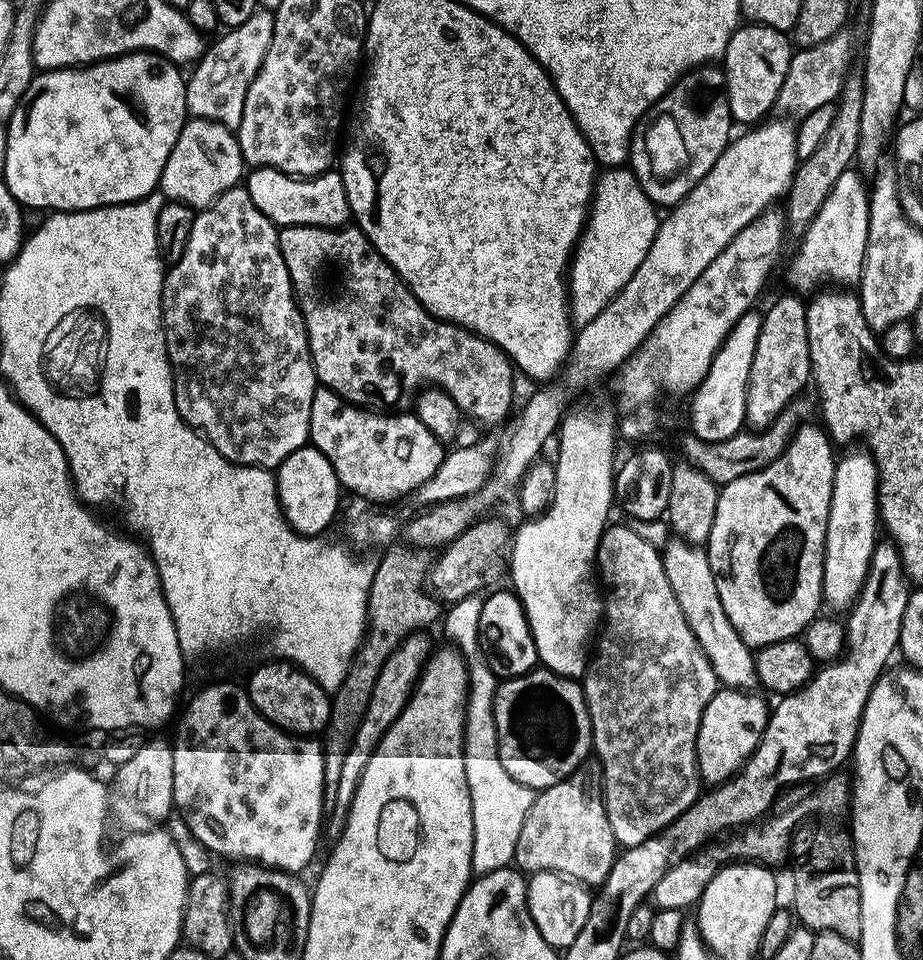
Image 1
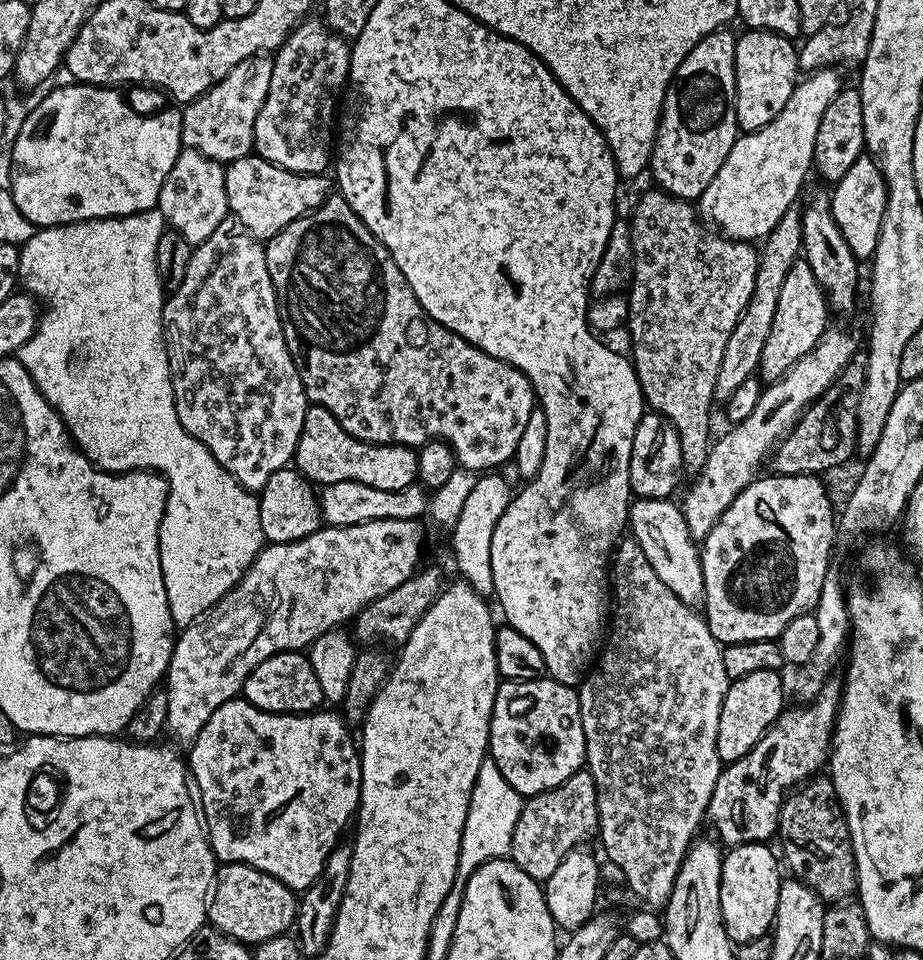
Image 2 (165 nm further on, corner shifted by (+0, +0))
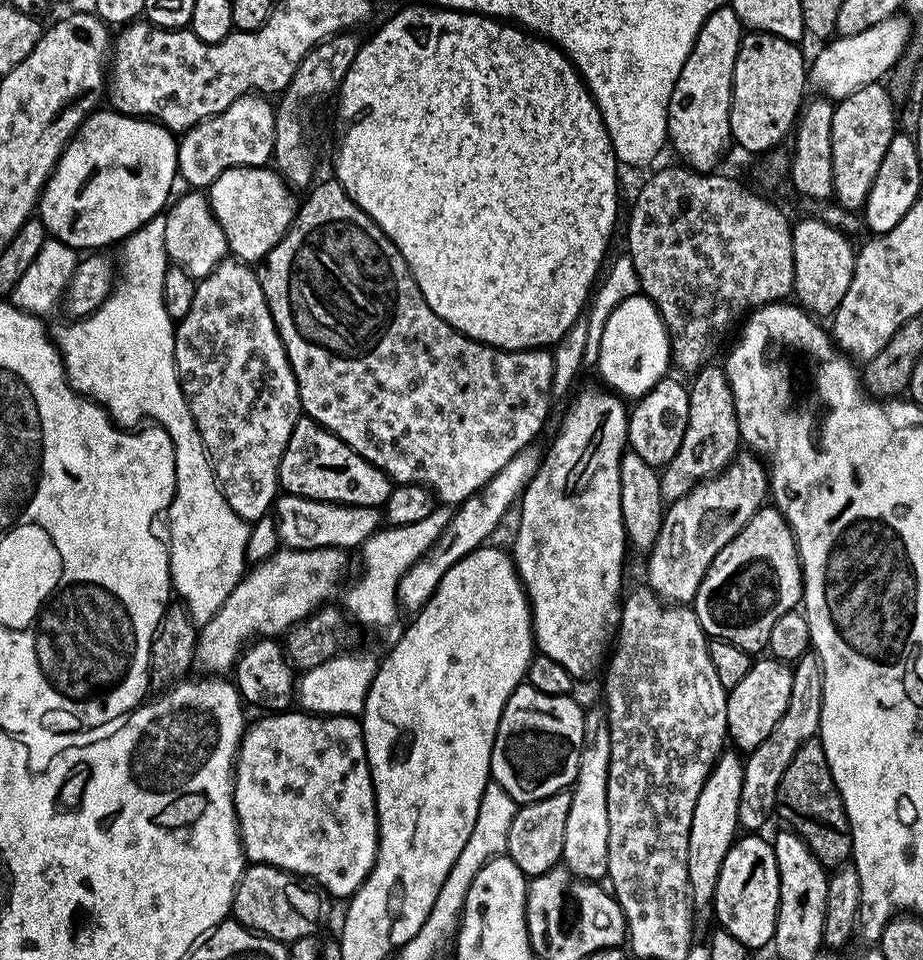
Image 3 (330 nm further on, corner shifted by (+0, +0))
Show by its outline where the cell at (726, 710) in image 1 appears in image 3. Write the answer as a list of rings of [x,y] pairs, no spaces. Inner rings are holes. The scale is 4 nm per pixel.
[[[775,658],[757,659],[752,665],[750,674],[738,682],[738,686],[730,689],[726,706],[726,722],[728,723],[727,739],[737,744],[737,749],[751,750],[762,743],[778,726],[782,714],[786,714],[786,706],[790,702],[792,689],[792,668],[785,661]]]

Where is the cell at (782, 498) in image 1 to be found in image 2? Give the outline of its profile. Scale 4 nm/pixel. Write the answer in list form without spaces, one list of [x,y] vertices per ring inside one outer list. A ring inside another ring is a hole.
[[[816,474],[811,476],[767,475],[761,475],[740,491],[738,498],[734,498],[734,502],[730,502],[730,506],[724,511],[722,518],[718,518],[718,522],[712,527],[708,537],[702,541],[700,548],[700,565],[704,579],[702,615],[708,622],[710,634],[714,634],[714,638],[722,646],[741,644],[747,640],[776,640],[779,638],[784,627],[790,622],[790,618],[798,618],[803,612],[812,612],[815,609],[822,590],[822,582],[830,571],[828,559],[832,556],[832,539],[838,536],[838,524],[834,519],[834,512],[832,516],[832,504],[828,501],[828,492],[824,489],[823,482],[820,481],[823,479]]]

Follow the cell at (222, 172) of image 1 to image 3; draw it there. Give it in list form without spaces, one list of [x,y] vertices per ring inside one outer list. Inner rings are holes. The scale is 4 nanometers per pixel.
[[[188,190],[188,193],[176,205],[174,204],[167,209],[164,216],[166,222],[164,248],[168,252],[168,259],[194,278],[209,276],[214,266],[218,266],[220,261],[229,255],[226,234],[222,234],[222,226],[212,213],[208,197],[203,191]]]

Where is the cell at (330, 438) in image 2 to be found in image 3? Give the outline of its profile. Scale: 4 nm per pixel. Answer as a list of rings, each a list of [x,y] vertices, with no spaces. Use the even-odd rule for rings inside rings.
[[[301,415],[290,434],[290,442],[280,459],[279,487],[290,496],[305,496],[311,500],[327,500],[330,504],[353,504],[367,508],[387,505],[394,487],[393,481],[380,468],[356,453],[333,432]]]

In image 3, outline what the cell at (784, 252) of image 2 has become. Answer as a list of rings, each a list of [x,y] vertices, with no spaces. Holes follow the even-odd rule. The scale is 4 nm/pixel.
[[[705,366],[691,377],[692,384],[688,388],[688,425],[682,438],[682,446],[678,446],[678,454],[660,472],[660,495],[671,502],[682,498],[691,488],[695,488],[702,480],[709,479],[728,467],[741,447],[740,427],[734,406],[734,394],[728,381],[727,371],[723,367]]]

